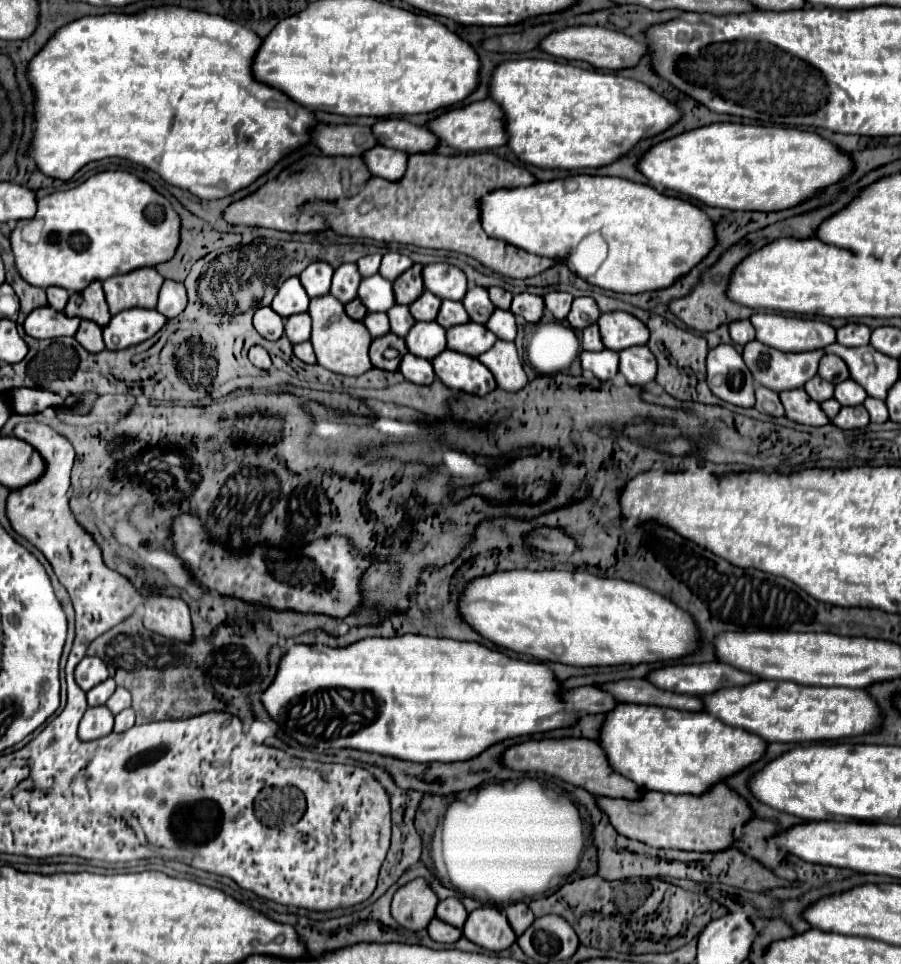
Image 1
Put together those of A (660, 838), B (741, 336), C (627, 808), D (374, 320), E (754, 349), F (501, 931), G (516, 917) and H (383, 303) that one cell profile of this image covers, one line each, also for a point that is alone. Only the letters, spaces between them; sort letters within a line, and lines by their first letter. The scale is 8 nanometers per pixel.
A C
B
D
E
F
G
H

